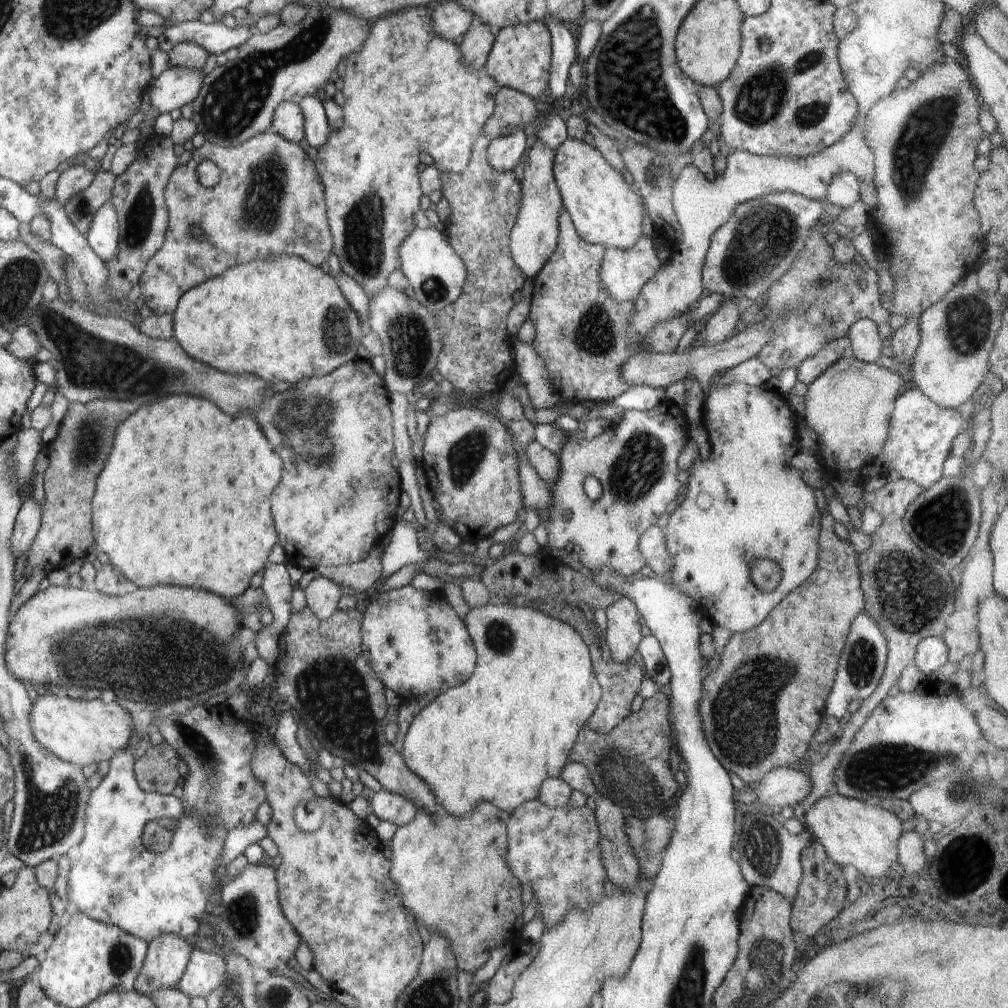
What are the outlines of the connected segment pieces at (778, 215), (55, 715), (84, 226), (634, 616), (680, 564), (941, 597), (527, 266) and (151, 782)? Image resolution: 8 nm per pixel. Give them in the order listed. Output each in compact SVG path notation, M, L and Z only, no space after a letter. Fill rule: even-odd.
M771 192L740 202L730 220L710 238L710 246L700 268L706 294L718 292L739 300L746 297L757 303L766 298L768 288L776 284L804 248L808 234L821 223L822 201L793 192Z
M49 689L40 690L37 702L32 703L30 724L36 740L45 746L54 756L64 762L78 764L82 768L97 765L118 756L128 750L135 736L132 717L113 701L110 703L100 700L74 700L74 698L56 696Z
M100 169L95 173L92 184L86 190L74 194L74 198L66 206L62 204L62 210L66 212L66 216L70 218L70 222L74 224L78 232L85 235L90 230L92 219L98 214L100 208L111 200L115 179L111 171L106 172Z
M622 597L605 609L607 624L602 638L607 654L616 662L629 661L643 637L637 606L633 600Z
M738 381L720 386L720 384L716 382L711 384L709 394L705 397L705 412L702 426L706 428L709 436L709 442L711 444L710 457L705 460L697 459L688 468L688 490L686 490L686 494L681 499L679 506L674 512L669 514L668 524L664 531L666 550L668 550L668 554L672 556L672 570L663 578L668 580L670 584L674 584L684 596L690 596L692 600L698 600L704 611L704 615L708 616L708 620L711 620L717 626L726 628L726 630L732 633L741 634L746 632L746 630L750 630L750 628L762 624L782 598L788 596L788 592L792 592L796 586L804 584L804 582L814 574L816 568L818 568L818 559L820 558L820 540L818 540L818 536L820 536L820 520L822 514L817 508L815 497L816 489L804 482L802 478L804 472L802 472L802 470L792 468L788 464L801 450L800 439L797 434L800 422L801 418L799 415L796 412L792 412L790 408L787 394L779 394L767 386L756 387ZM762 559L773 560L781 568L781 579L780 582L778 582L778 588L774 588L774 590L770 592L762 592L762 590L752 582L752 576L750 576L750 570L748 570L748 566L750 566L754 560Z
M900 477L900 480L888 482L880 489L872 491L871 507L882 514L880 528L870 535L871 545L859 553L858 568L861 576L862 592L865 598L865 611L884 634L887 642L887 661L876 690L862 702L856 712L850 714L848 722L841 728L839 737L833 743L827 756L811 766L810 780L812 788L804 798L804 803L815 804L820 798L835 792L834 771L838 768L846 748L854 740L854 734L862 728L872 710L888 696L890 688L899 682L900 674L906 666L914 665L916 648L926 636L942 636L946 620L952 614L956 590L952 584L949 570L937 560L930 558L910 540L903 527L906 509L922 492L923 488Z
M537 138L531 150L527 151L526 160L522 165L524 168L521 182L522 198L518 206L516 224L510 232L510 251L517 267L526 277L533 279L556 250L563 202L552 172L555 151L548 148L548 144L544 144L540 138Z
M168 743L150 748L144 756L136 758L135 776L144 792L172 795L180 778L177 768L180 759L180 754Z

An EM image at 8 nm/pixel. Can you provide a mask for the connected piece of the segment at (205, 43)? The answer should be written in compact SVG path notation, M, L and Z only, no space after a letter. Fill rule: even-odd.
M200 20L194 22L173 23L164 26L162 34L155 38L160 45L160 50L166 54L180 42L198 44L208 54L224 54L230 48L238 48L248 40L254 31L253 25L246 22L237 23L236 28L229 28L223 22L202 23Z

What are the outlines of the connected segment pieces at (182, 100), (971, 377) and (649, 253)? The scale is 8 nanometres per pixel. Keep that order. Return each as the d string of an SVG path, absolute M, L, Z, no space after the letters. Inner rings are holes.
M167 68L151 82L148 89L151 108L156 108L160 114L171 113L173 110L180 109L184 104L190 104L198 96L202 88L202 70L194 68Z
M977 273L964 276L950 292L940 300L927 308L918 318L918 330L920 330L920 344L914 354L912 362L912 385L918 387L924 396L928 396L936 406L946 409L957 409L967 400L973 400L973 395L978 386L988 378L988 354L992 350L996 332L1000 328L1000 310L1003 302L1000 294L988 294L978 284Z
M642 235L642 238L630 250L606 248L600 268L600 284L604 286L604 292L608 292L608 296L612 296L612 300L634 302L644 288L644 284L656 276L661 263L656 255L653 242L654 240L648 236Z

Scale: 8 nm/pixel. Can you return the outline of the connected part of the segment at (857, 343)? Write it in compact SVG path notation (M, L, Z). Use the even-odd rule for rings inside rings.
M857 320L848 329L847 336L851 342L850 355L853 358L866 363L879 363L883 339L874 320Z

